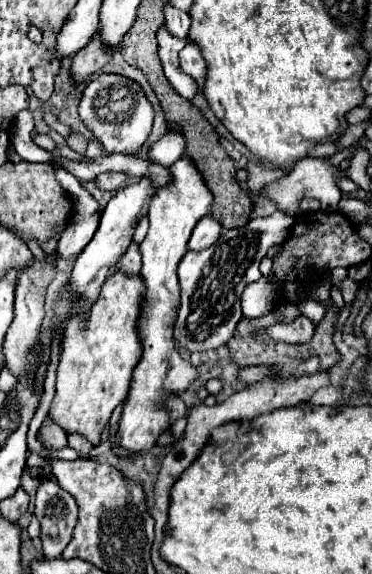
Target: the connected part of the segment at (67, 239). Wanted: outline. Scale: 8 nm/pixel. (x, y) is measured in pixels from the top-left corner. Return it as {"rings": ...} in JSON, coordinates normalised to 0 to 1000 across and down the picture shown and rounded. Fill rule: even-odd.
{"rings":[[[145,287],[145,301],[161,322],[204,347],[199,378],[156,420],[156,444],[167,451],[194,451],[220,441],[220,434],[237,427],[253,402],[263,399],[269,361],[253,343],[215,322],[215,315],[204,315],[194,301],[183,301],[183,294],[172,294],[167,287]]]}

